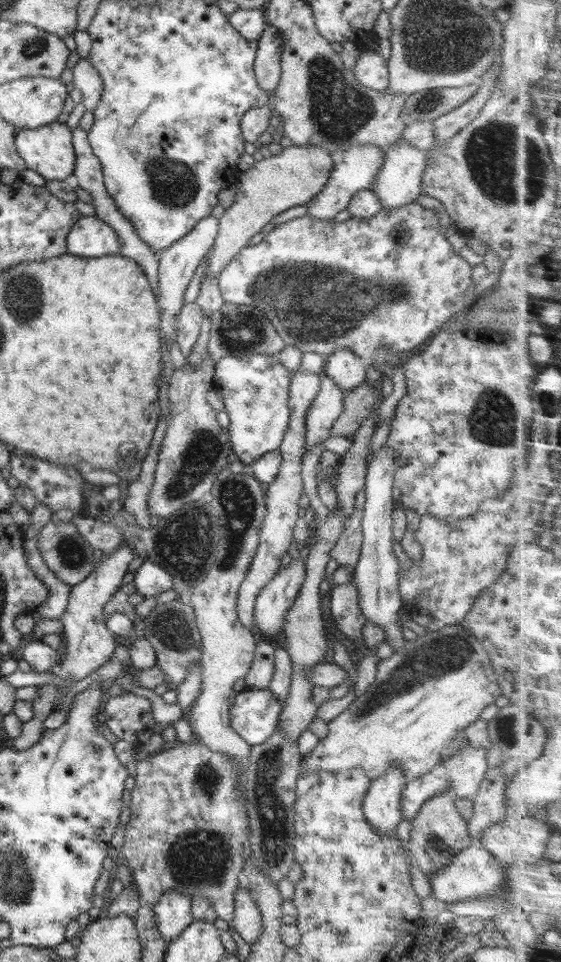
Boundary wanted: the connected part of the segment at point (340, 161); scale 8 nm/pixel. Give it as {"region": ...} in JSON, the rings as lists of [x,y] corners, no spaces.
{"region":[[[362,144],[362,146],[332,153],[331,161],[334,171],[330,173],[330,179],[326,183],[326,187],[306,204],[308,215],[319,221],[332,220],[336,214],[344,211],[350,205],[350,201],[352,201],[352,197],[357,191],[372,187],[376,174],[382,167],[383,160],[380,147],[372,146],[372,144]]]}

